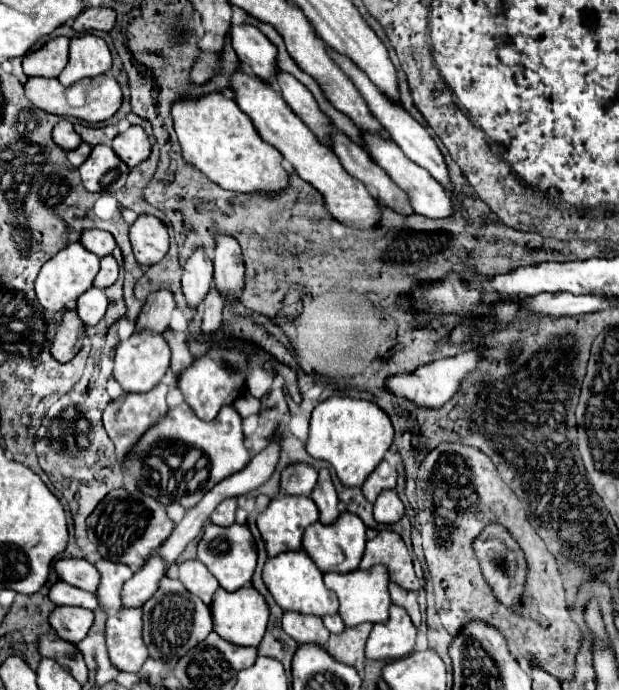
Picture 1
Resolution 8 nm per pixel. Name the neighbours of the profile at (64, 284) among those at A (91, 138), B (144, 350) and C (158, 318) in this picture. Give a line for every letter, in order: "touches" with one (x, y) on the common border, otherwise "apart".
A: apart
B: apart
C: apart

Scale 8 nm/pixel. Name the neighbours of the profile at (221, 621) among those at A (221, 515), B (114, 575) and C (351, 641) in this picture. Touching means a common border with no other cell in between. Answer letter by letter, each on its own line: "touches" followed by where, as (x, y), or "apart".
A: apart
B: apart
C: apart

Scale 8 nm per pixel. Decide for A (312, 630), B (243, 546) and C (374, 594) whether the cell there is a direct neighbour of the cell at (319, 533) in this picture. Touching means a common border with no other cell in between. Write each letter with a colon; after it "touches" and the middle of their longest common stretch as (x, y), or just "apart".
A: apart
B: apart
C: touches (341, 572)

